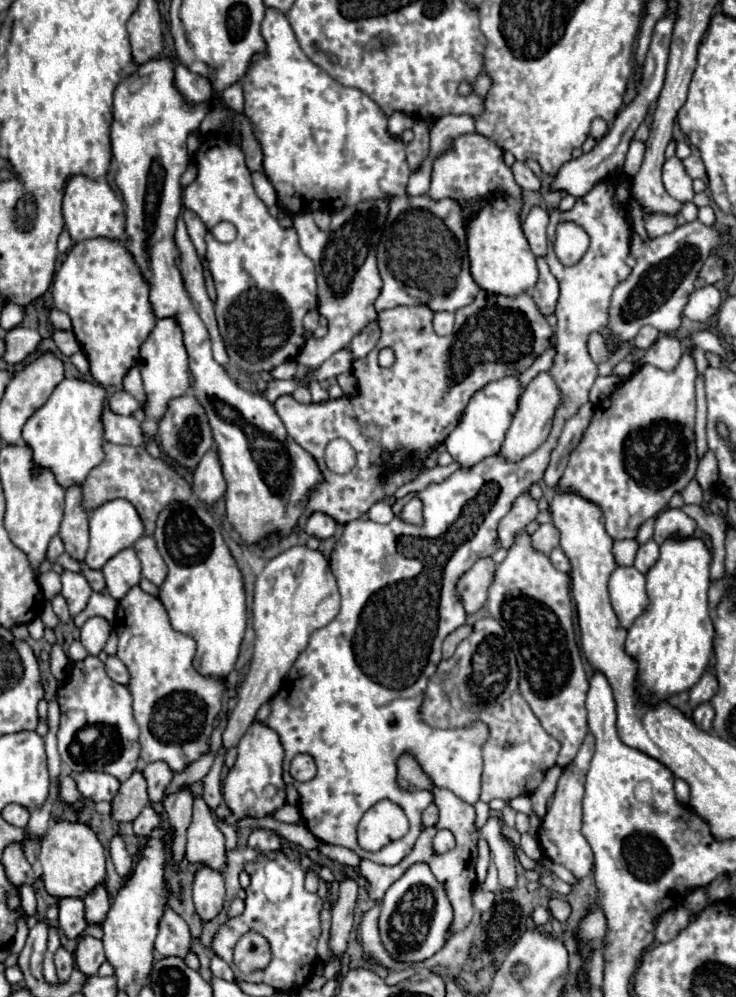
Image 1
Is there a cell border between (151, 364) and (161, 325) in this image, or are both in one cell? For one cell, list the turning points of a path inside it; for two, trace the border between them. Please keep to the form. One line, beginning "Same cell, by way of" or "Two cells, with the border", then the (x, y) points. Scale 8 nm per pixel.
Same cell, by way of (160, 358)

